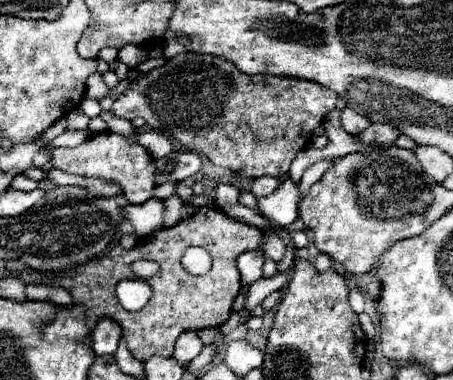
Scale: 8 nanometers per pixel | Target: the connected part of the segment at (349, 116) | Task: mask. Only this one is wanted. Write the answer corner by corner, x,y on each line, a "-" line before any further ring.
345,107
345,109
341,111
341,123
343,123
343,129
345,129
347,133
351,133
351,135
355,135
355,133
363,131
363,127
371,125
371,123
367,121
367,117
355,113
355,111
349,109
349,107

